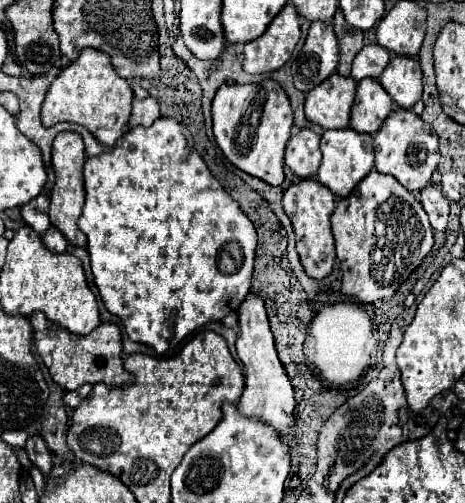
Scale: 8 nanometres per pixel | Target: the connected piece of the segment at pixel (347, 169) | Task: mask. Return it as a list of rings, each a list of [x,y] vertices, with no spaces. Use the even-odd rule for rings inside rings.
[[[333,129],[325,131],[321,137],[321,153],[323,161],[319,167],[317,181],[321,181],[333,195],[347,197],[355,185],[373,169],[373,137],[365,133],[357,133],[353,129]]]

